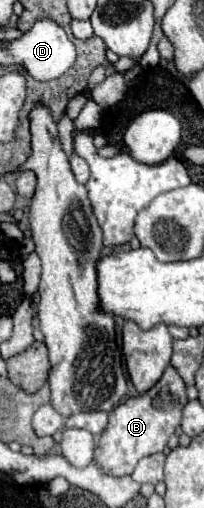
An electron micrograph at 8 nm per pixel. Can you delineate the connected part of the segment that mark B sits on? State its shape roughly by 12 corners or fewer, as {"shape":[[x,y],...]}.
{"shape":[[168,366],[154,388],[110,412],[94,450],[112,476],[162,452],[186,384]]}

